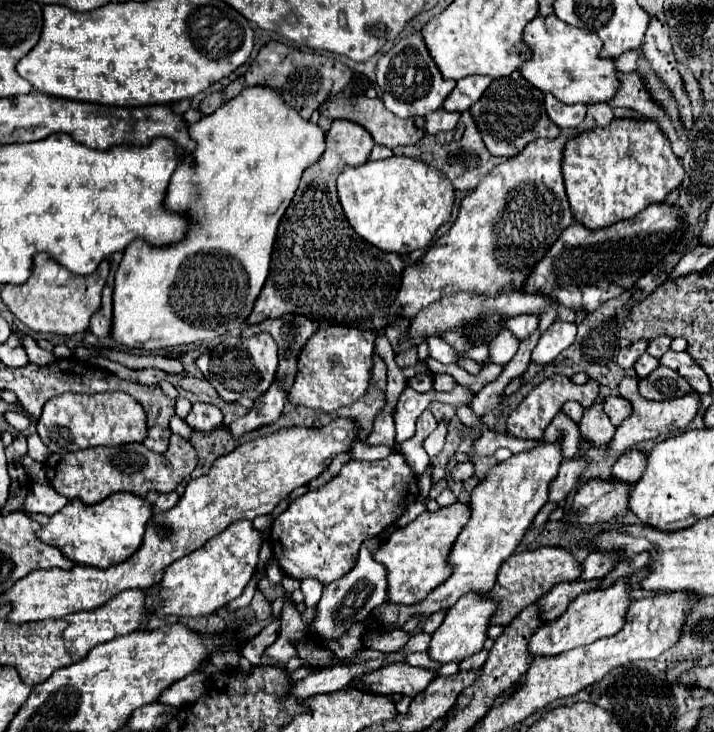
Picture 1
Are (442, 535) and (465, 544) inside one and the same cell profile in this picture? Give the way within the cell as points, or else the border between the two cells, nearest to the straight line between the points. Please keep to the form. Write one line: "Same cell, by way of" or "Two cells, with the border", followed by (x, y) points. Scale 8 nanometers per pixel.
Two cells, with the border (403, 605), (414, 605), (418, 602), (423, 602), (424, 598), (429, 596), (429, 593), (451, 574), (447, 561), (456, 538), (470, 519), (469, 503)

